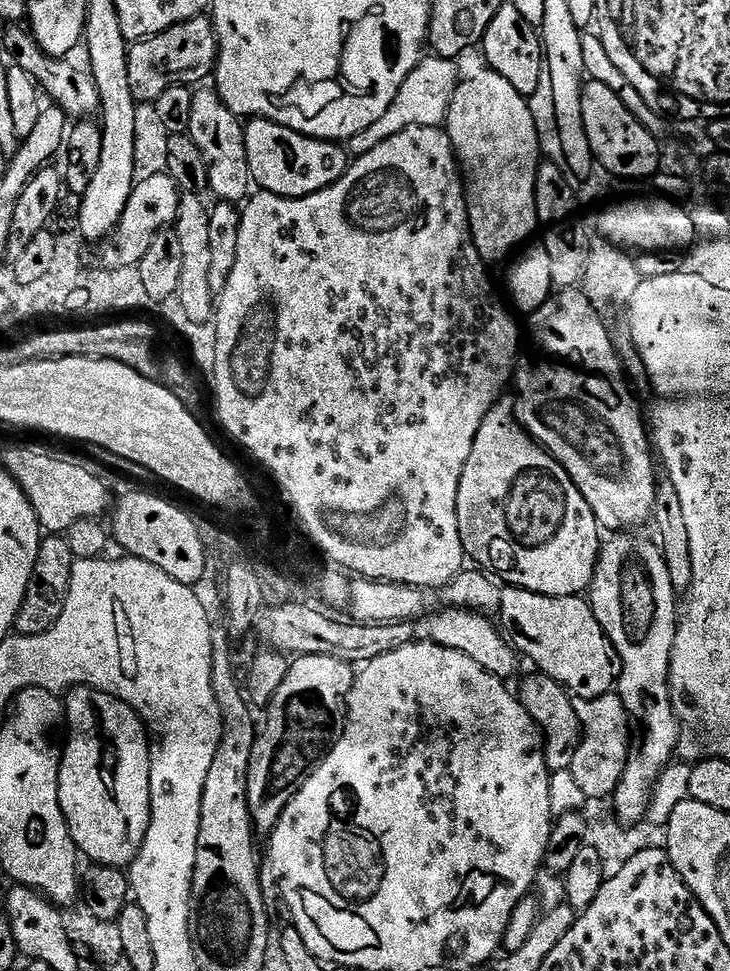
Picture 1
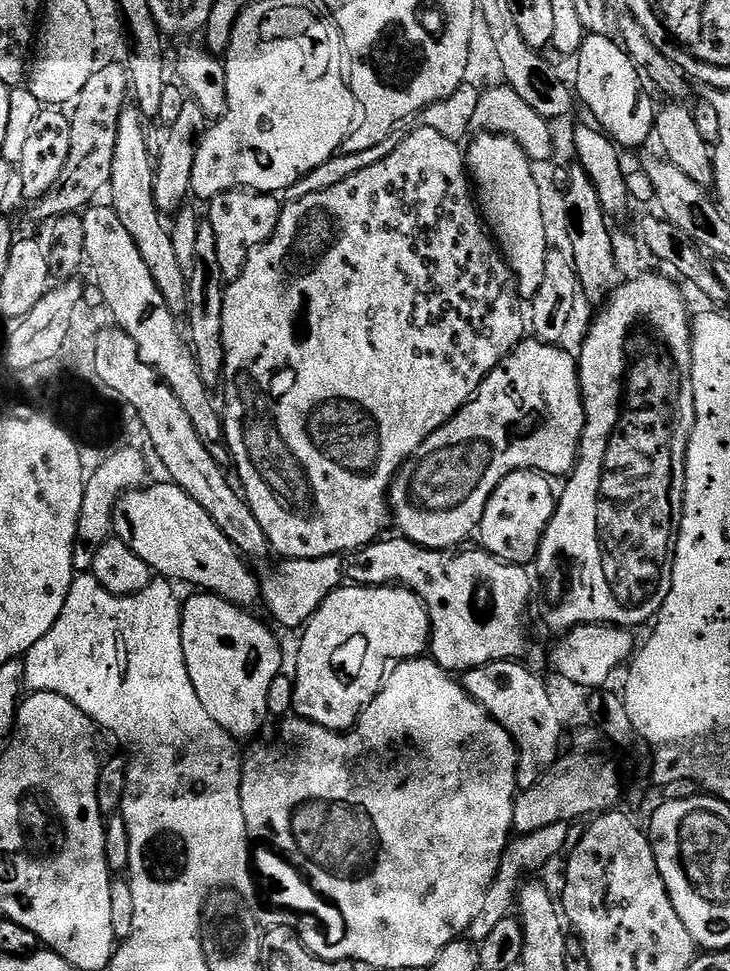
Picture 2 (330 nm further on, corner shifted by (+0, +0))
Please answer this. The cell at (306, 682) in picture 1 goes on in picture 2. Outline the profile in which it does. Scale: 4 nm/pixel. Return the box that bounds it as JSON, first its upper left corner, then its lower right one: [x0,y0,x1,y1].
[292,586,431,733]

